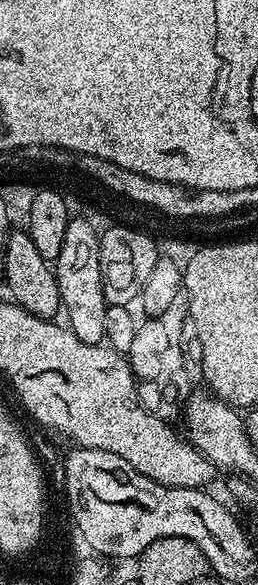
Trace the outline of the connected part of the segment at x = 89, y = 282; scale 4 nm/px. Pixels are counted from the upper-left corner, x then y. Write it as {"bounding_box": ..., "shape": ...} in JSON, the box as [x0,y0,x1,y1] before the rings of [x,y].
{"bounding_box":[54,218,108,344],"shape":[[[69,218],[66,237],[62,240],[62,253],[54,260],[54,270],[58,281],[60,306],[63,314],[68,314],[66,326],[78,337],[78,341],[103,344],[105,342],[105,316],[108,302],[102,289],[102,269],[100,268],[100,236],[98,227],[88,219]]]}

